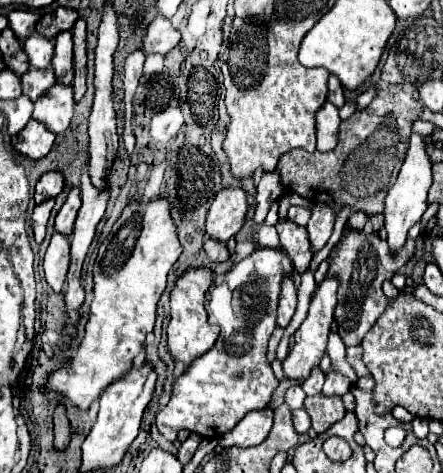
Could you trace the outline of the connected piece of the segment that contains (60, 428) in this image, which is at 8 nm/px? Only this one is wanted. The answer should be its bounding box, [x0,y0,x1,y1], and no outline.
[54,406,70,450]

